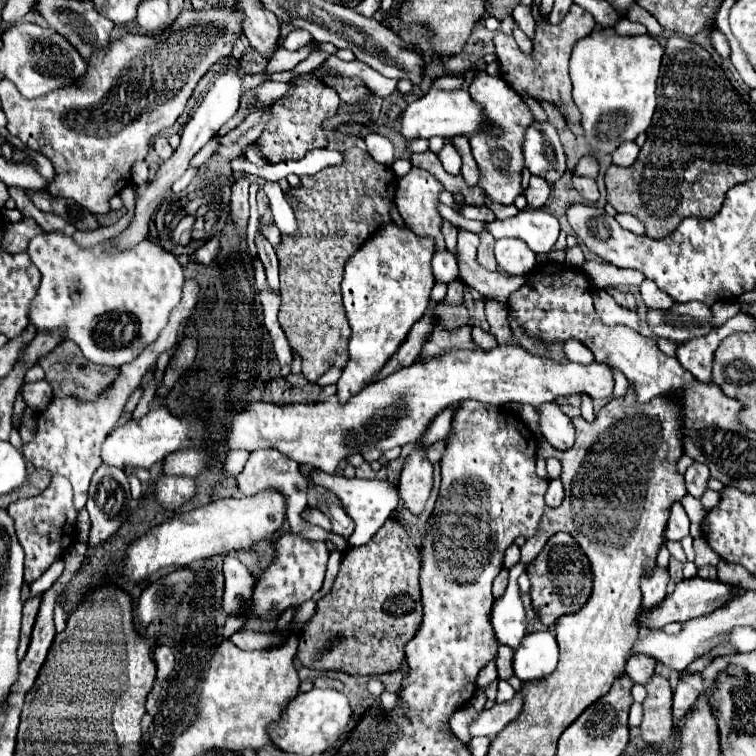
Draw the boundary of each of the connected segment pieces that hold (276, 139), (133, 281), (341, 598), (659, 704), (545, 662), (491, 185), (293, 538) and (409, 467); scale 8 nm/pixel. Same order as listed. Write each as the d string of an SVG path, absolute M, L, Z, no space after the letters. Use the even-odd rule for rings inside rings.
M312 72L298 74L290 82L294 84L294 90L272 104L270 120L266 122L260 138L256 140L262 156L270 164L284 162L284 160L300 160L308 150L326 148L328 138L326 132L322 130L322 122L334 116L340 104L338 94L332 92L328 86L324 86Z
M42 232L32 238L26 254L42 272L38 294L30 306L30 322L38 330L66 326L66 338L74 340L82 354L96 364L122 366L132 362L158 338L172 308L180 302L182 266L174 254L150 240L126 252L118 252L112 240L86 250L70 236Z
M392 518L384 522L384 526L364 544L350 548L344 554L344 560L340 564L340 572L334 580L332 592L326 594L318 602L316 616L306 624L300 646L298 646L298 658L308 668L324 668L324 670L342 670L346 674L382 674L398 670L404 660L404 644L416 634L422 622L422 602L420 602L420 552L408 538L404 542L404 532ZM334 634L342 634L344 640L340 640L332 650L326 650L328 638L334 638Z
M654 676L646 686L648 698L644 700L644 720L642 720L642 738L646 742L664 742L664 738L672 736L672 688L666 678Z
M550 630L526 634L514 650L512 668L522 682L540 680L554 672L558 664L558 644Z
M484 70L478 72L478 76L472 80L470 94L472 94L474 102L478 102L484 108L486 118L492 124L502 128L500 138L490 138L488 134L476 134L476 136L470 138L472 154L474 154L476 162L478 162L480 172L482 172L480 188L492 200L496 200L500 204L514 204L514 198L518 194L522 194L520 178L522 178L522 170L524 170L524 154L522 154L524 134L526 134L528 126L534 122L534 116L532 116L530 108L526 106L526 102L502 78L490 76Z
M284 534L276 540L276 556L272 564L260 574L252 594L252 612L258 620L276 620L292 606L300 606L320 590L328 562L328 548L324 542L306 540L298 534Z
M412 452L402 468L400 476L400 496L404 506L420 516L424 512L426 500L432 490L432 464L426 458L426 452Z

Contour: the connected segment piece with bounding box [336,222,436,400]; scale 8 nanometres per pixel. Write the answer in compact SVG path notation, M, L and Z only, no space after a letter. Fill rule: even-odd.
M394 222L382 224L370 238L356 250L356 254L348 260L344 280L342 280L342 296L346 316L352 328L350 336L350 362L346 364L340 380L338 380L338 398L348 400L352 394L358 394L368 380L386 364L386 360L400 348L400 342L408 336L408 330L424 316L430 304L430 290L434 286L432 274L432 254L436 250L436 242L426 236L414 234L408 226L398 226Z

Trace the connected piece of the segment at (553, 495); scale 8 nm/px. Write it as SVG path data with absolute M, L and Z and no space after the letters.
M550 480L548 482L548 490L546 490L546 504L548 506L560 506L560 502L564 500L564 488L560 480Z

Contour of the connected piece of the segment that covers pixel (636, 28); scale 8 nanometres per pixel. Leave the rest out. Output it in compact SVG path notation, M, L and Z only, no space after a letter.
M620 18L620 20L616 22L614 30L616 30L618 34L644 34L644 32L646 32L646 28L644 28L642 24L630 22L628 18Z

